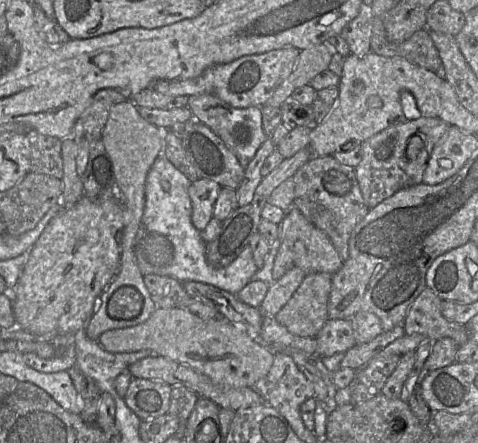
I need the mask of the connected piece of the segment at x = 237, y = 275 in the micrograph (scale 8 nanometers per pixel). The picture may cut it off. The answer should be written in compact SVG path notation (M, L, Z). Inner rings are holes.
M164 155L152 165L146 179L145 208L135 237L134 251L141 273L168 276L181 283L196 281L238 294L259 270L248 245L227 267L213 268L206 259L206 243L192 223L190 180Z

